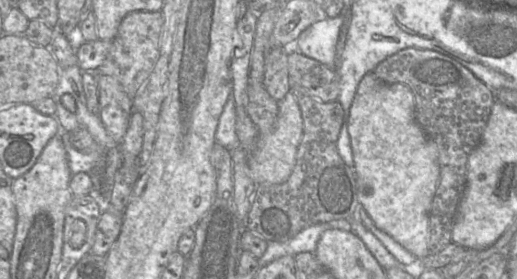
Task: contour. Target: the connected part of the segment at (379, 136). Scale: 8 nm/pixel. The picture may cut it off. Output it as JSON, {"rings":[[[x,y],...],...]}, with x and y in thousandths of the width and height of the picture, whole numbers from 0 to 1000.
{"rings":[[[721,258],[710,262],[692,305],[677,384],[673,470],[694,728],[731,821],[754,842],[814,939],[832,907],[830,781],[851,609],[843,520],[803,427],[803,355],[797,326],[783,301],[747,301]]]}

